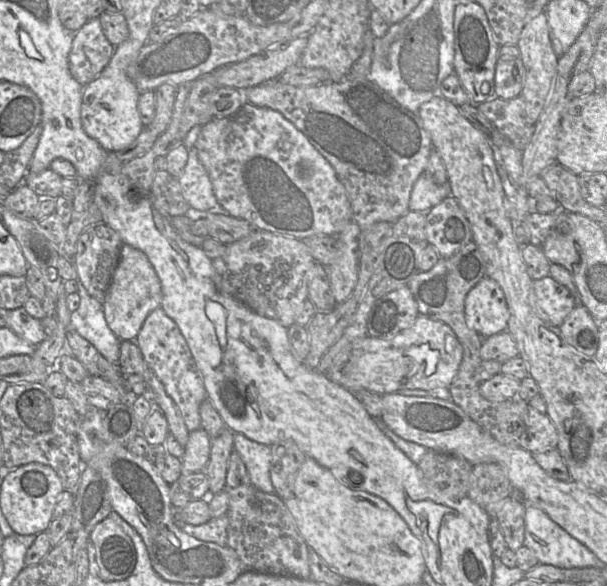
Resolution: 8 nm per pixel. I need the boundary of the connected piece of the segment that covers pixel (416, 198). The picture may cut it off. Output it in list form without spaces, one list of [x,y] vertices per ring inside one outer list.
[[[423,173],[413,185],[409,211],[427,212],[451,194],[450,184],[438,185]]]

